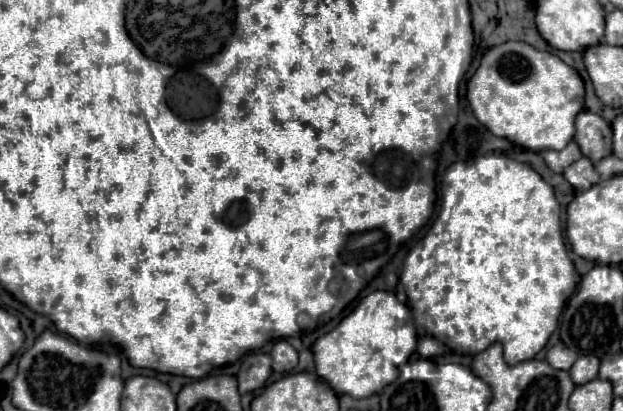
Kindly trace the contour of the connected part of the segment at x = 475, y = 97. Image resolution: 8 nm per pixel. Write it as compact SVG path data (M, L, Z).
M504 42L490 48L468 82L468 102L478 122L494 136L506 138L526 150L562 150L574 136L574 118L584 108L584 82L580 74L550 52L540 52L526 42Z

